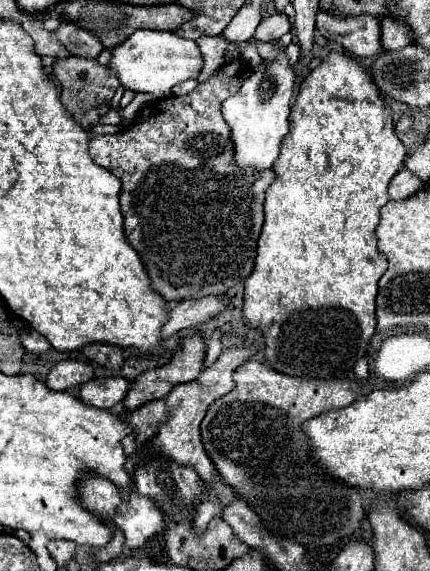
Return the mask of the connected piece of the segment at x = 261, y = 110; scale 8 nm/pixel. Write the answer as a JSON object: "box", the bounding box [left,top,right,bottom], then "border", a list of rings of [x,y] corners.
{"box":[222,51,296,171],"border":[[[280,51],[276,53],[274,59],[270,59],[266,71],[254,71],[240,87],[240,91],[222,103],[224,121],[228,123],[232,133],[230,139],[234,145],[234,157],[232,157],[234,165],[242,169],[250,167],[254,171],[266,171],[272,167],[280,151],[280,141],[288,133],[288,115],[290,115],[294,79],[296,75],[288,65],[288,57],[284,51]]]}

